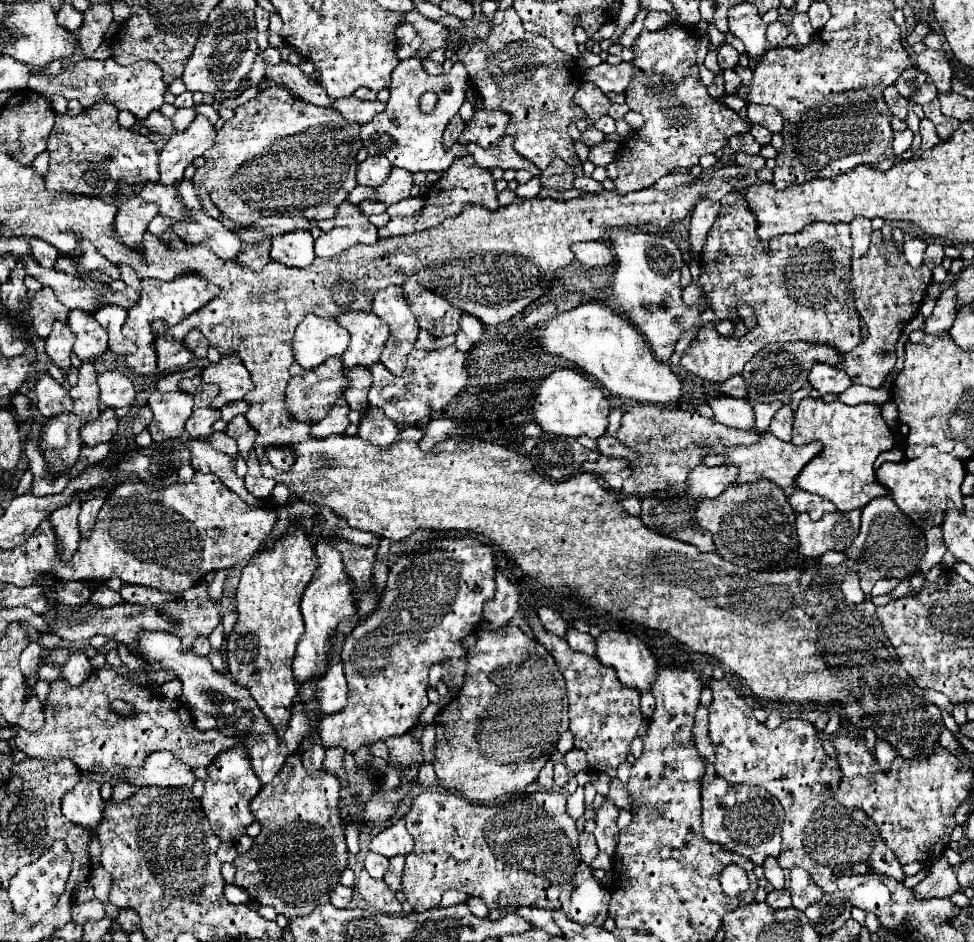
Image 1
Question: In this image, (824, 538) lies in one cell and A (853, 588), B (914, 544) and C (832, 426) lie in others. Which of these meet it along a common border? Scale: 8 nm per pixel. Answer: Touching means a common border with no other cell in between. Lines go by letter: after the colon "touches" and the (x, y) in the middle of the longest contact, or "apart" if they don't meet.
A: apart
B: touches (858, 532)
C: touches (848, 510)

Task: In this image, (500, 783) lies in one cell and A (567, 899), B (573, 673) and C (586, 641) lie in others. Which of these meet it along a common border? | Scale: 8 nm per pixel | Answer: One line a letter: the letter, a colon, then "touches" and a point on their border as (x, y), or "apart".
A: touches (459, 794)
B: touches (562, 677)
C: apart

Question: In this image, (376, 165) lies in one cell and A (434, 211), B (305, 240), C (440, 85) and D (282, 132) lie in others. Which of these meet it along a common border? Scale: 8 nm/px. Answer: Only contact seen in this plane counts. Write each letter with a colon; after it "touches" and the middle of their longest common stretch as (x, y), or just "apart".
A: apart
B: apart
C: touches (384, 157)
D: touches (355, 175)

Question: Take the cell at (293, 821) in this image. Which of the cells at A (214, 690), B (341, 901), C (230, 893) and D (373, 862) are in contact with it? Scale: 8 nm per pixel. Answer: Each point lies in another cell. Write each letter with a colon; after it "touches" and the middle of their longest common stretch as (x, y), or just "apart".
A: touches (280, 769)
B: touches (332, 892)
C: touches (242, 889)
D: apart

